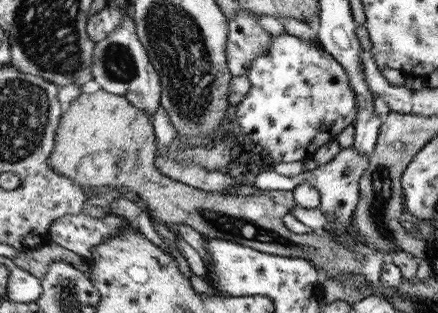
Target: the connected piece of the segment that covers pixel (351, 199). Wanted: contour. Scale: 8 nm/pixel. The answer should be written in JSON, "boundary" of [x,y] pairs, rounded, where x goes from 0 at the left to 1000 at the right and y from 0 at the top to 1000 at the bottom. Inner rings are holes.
{"boundary":[[[792,470],[779,476],[756,518],[735,524],[710,550],[696,546],[671,569],[642,562],[642,556],[632,556],[632,550],[614,537],[587,562],[580,591],[591,607],[669,607],[687,585],[712,588],[726,607],[733,629],[728,668],[744,677],[749,690],[749,716],[740,728],[747,754],[756,754],[756,767],[769,770],[776,783],[801,796],[804,805],[822,818],[822,840],[826,843],[824,872],[840,891],[845,914],[858,920],[863,901],[868,901],[872,859],[879,853],[879,837],[886,834],[888,818],[868,799],[858,799],[858,792],[849,792],[849,786],[838,786],[831,767],[822,767],[822,754],[808,741],[808,722],[799,709],[822,629],[824,562],[829,562],[838,540],[842,514],[845,495],[820,492],[815,479]]]}

